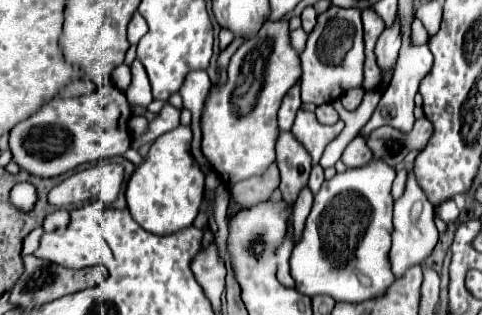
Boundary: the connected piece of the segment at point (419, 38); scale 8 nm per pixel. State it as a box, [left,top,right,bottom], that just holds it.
[411,18,428,45]

